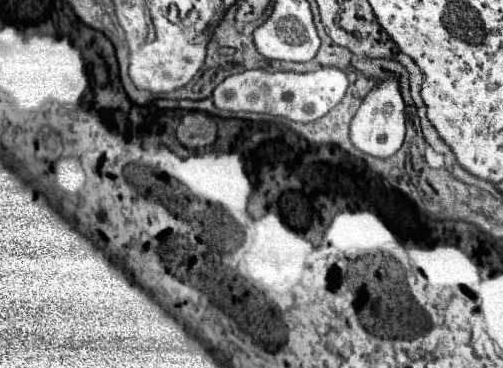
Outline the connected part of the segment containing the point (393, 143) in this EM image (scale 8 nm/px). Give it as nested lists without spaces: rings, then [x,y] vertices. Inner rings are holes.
[[[384,76],[376,88],[372,88],[356,116],[352,118],[350,124],[350,138],[352,143],[364,154],[370,154],[370,156],[376,156],[376,158],[388,158],[392,156],[404,142],[404,100],[402,100],[402,92],[400,92],[400,82],[393,76]],[[391,80],[391,90],[390,90]]]

